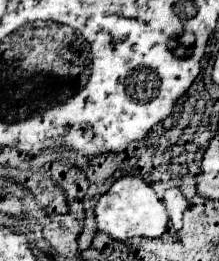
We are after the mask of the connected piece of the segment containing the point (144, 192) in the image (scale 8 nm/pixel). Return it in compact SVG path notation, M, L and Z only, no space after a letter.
M124 177L118 179L108 193L104 193L96 207L94 207L94 219L96 219L96 233L106 233L114 241L126 241L132 237L160 237L166 231L166 213L162 201L156 197L154 189L136 177Z

